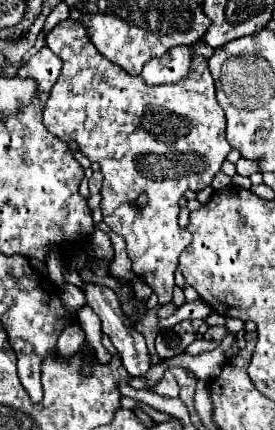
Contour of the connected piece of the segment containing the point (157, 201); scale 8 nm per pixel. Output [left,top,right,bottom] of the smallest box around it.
[44,20,232,304]

